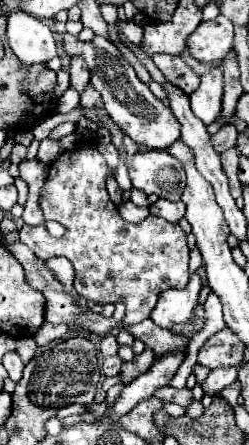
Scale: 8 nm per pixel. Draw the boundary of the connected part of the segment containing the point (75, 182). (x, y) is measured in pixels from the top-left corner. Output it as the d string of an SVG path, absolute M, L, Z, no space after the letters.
M75 145L73 149L65 151L61 159L51 163L47 181L43 185L41 199L39 199L39 207L43 211L45 221L61 223L65 227L65 235L51 237L47 233L47 227L43 225L23 227L19 231L21 243L25 243L39 259L49 259L57 255L67 257L75 267L75 291L87 301L97 301L97 303L123 301L127 305L123 323L135 325L135 323L145 321L151 315L161 291L169 287L181 289L187 285L189 281L187 233L179 227L179 223L169 223L157 215L149 215L141 223L123 221L115 203L107 195L105 177L107 177L107 163L93 145Z

